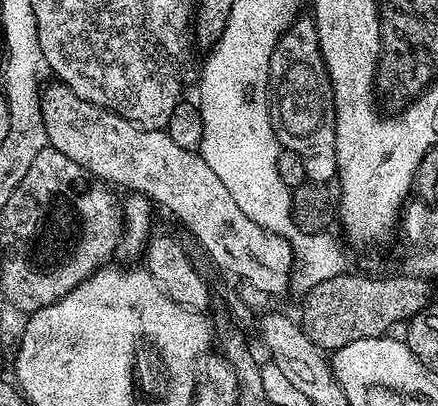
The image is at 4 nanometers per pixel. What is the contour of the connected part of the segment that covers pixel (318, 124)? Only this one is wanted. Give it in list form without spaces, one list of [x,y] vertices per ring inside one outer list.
[[[296,17],[282,33],[268,70],[268,112],[281,148],[298,153],[309,183],[331,184],[336,177],[336,110],[332,82],[318,45],[315,18]]]

